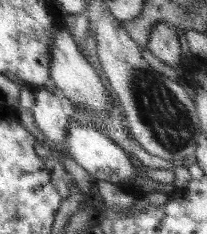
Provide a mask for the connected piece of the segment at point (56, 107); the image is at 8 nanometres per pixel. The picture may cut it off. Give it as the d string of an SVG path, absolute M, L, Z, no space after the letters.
M39 88L35 92L35 104L31 106L37 128L43 132L57 148L65 151L65 138L67 138L67 124L71 118L63 113L61 100L52 91Z

